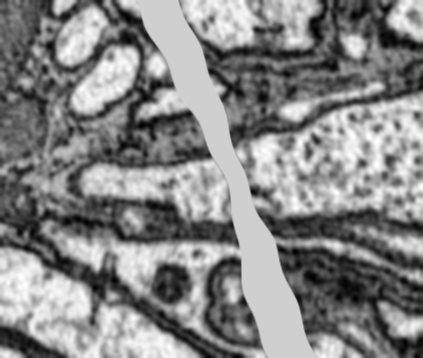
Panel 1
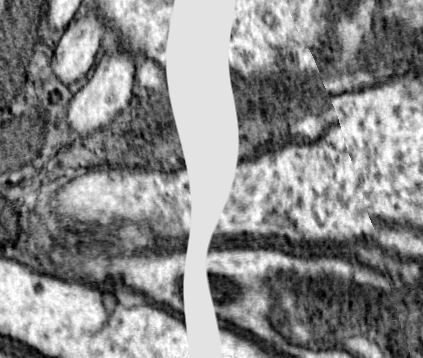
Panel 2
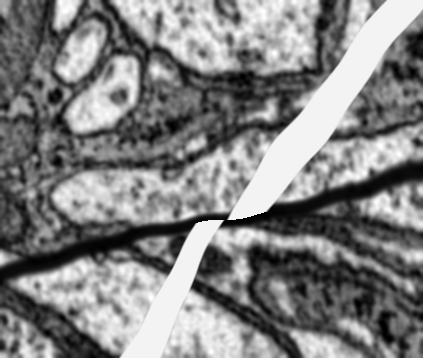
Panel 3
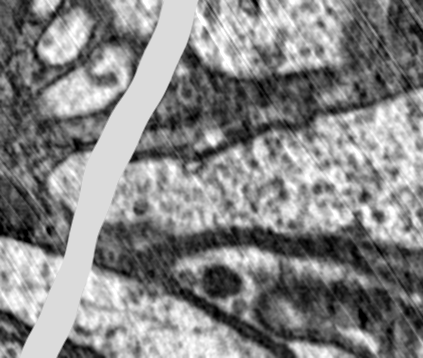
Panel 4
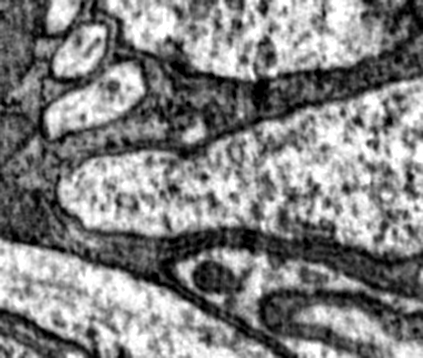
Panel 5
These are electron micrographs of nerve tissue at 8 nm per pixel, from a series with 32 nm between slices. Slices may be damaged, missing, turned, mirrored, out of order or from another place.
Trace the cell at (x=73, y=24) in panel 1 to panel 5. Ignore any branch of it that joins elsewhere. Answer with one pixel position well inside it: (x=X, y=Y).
(x=82, y=51)

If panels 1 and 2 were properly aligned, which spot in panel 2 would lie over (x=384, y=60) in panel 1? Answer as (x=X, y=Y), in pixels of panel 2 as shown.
(x=374, y=51)

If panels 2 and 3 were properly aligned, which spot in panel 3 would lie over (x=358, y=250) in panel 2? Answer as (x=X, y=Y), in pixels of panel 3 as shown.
(x=343, y=223)

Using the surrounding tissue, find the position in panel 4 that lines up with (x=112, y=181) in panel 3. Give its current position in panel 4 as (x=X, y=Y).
(x=137, y=175)

